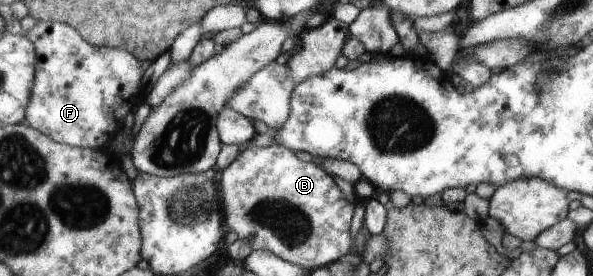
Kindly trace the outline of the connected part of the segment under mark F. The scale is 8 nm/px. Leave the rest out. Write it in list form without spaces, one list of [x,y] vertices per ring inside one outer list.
[[[39,20],[26,33],[27,39],[36,46],[37,63],[32,99],[28,103],[25,121],[29,127],[48,135],[57,143],[79,146],[89,149],[105,149],[109,141],[115,139],[115,133],[123,127],[123,115],[135,109],[133,101],[146,99],[149,90],[139,87],[143,77],[142,61],[136,56],[119,48],[93,46],[73,26],[63,22]]]

